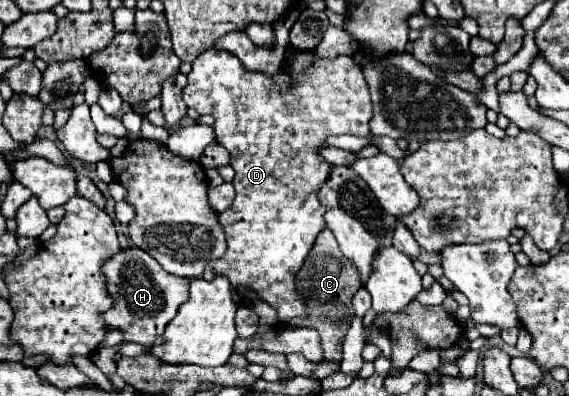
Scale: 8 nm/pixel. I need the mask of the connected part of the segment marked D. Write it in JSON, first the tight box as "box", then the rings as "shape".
{"box":[182,47,372,327],"shape":[[[210,47],[192,63],[188,83],[182,99],[200,115],[212,115],[216,141],[230,151],[230,165],[236,171],[234,203],[220,213],[220,225],[226,233],[226,255],[208,265],[204,279],[212,281],[216,275],[228,277],[234,287],[250,287],[278,313],[278,325],[286,327],[288,321],[308,315],[308,303],[296,289],[296,271],[304,265],[316,235],[324,227],[324,207],[318,201],[318,189],[328,177],[328,167],[318,159],[316,149],[324,147],[328,135],[358,135],[370,133],[368,121],[372,117],[372,103],[368,83],[354,57],[320,59],[312,51],[300,53],[292,63],[282,67],[282,73],[266,77],[242,67],[236,55]]]}

